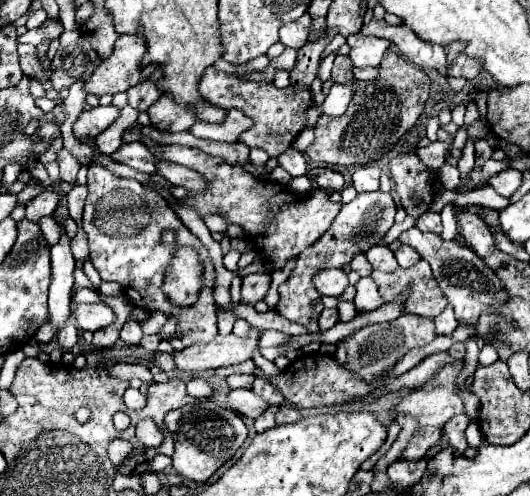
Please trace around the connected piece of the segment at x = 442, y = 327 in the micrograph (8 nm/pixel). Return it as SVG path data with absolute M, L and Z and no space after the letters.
M450 304L444 308L444 312L440 316L434 318L434 322L436 322L436 334L452 334L458 326L458 320L456 320Z

